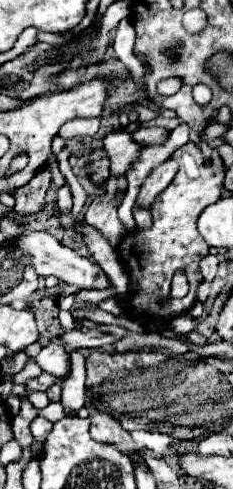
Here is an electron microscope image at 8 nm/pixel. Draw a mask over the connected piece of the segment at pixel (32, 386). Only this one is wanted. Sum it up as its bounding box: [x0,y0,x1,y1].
[25,373,65,391]

